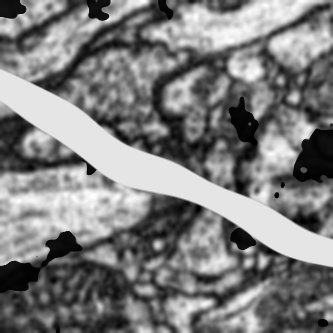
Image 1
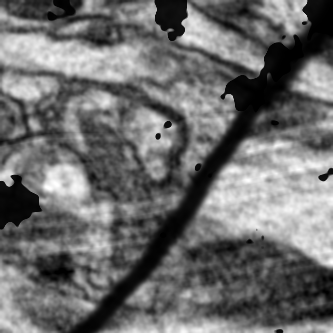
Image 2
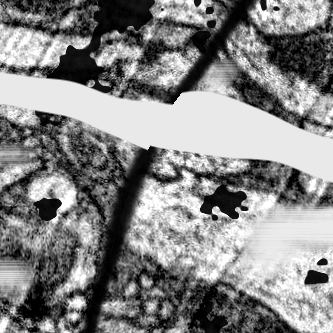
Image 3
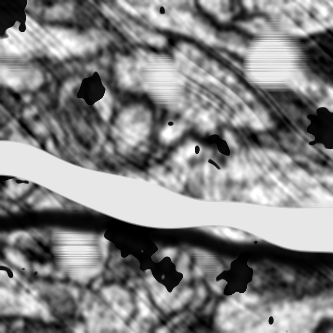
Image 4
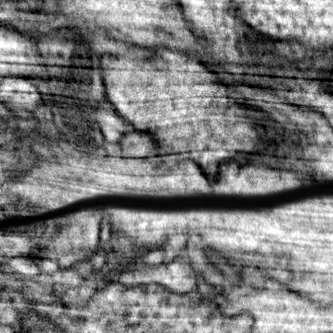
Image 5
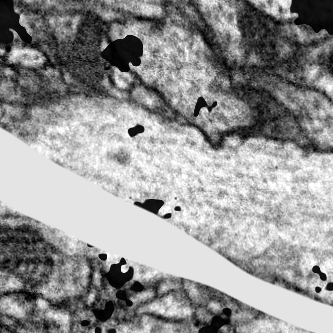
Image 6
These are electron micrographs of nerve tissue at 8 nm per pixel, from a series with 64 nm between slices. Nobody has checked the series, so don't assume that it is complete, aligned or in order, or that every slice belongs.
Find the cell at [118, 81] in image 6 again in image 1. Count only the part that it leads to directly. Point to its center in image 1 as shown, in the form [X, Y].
[245, 64]

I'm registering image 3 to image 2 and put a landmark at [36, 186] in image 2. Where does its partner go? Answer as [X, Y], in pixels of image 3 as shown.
[22, 196]

